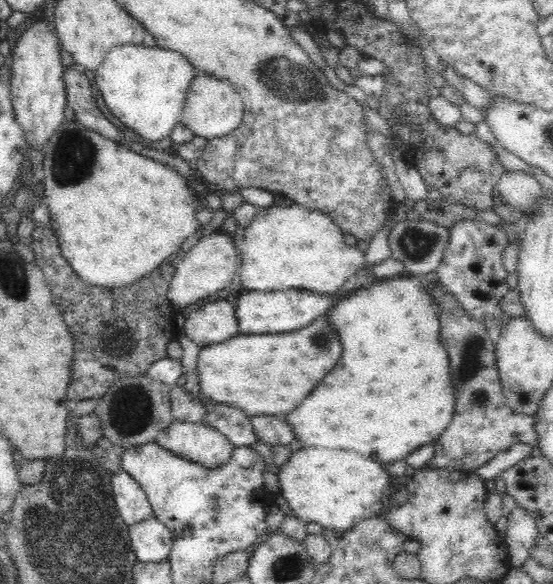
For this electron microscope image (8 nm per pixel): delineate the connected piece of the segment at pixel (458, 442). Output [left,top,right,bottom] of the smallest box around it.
[405,274,537,473]

